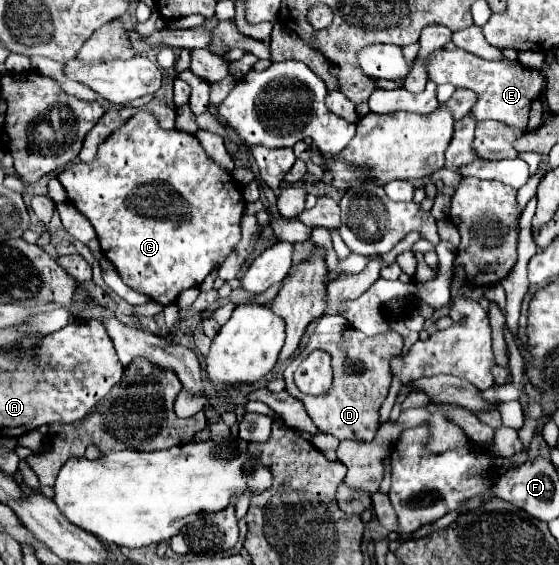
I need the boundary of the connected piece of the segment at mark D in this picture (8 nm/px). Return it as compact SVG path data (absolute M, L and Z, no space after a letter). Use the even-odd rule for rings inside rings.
M353 330L353 334L347 334L349 338L337 338L329 334L313 334L309 344L301 350L299 360L291 360L285 368L285 384L287 392L301 400L311 416L311 420L327 434L337 436L339 440L365 440L371 442L375 438L375 432L379 428L379 408L383 400L387 398L389 386L391 386L391 360L397 358L403 350L403 338L397 332L367 338L359 330ZM313 350L325 350L333 356L333 386L329 392L321 396L309 396L297 390L293 374L297 370L297 364L303 360L303 354L311 354Z

